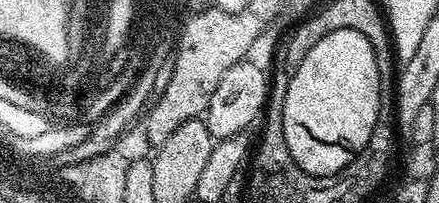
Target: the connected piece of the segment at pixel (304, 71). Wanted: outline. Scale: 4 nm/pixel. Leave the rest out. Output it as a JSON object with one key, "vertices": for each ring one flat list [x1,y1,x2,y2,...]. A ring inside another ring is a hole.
{"vertices":[[335,30,317,45,311,46,307,58,292,69,290,76,293,77,288,77,283,102,283,134,287,138,287,150,291,150,291,158,307,174,334,176,348,164,354,163,358,154,365,151,377,124,381,105,381,71,375,50,371,42,359,34,359,30]]}

